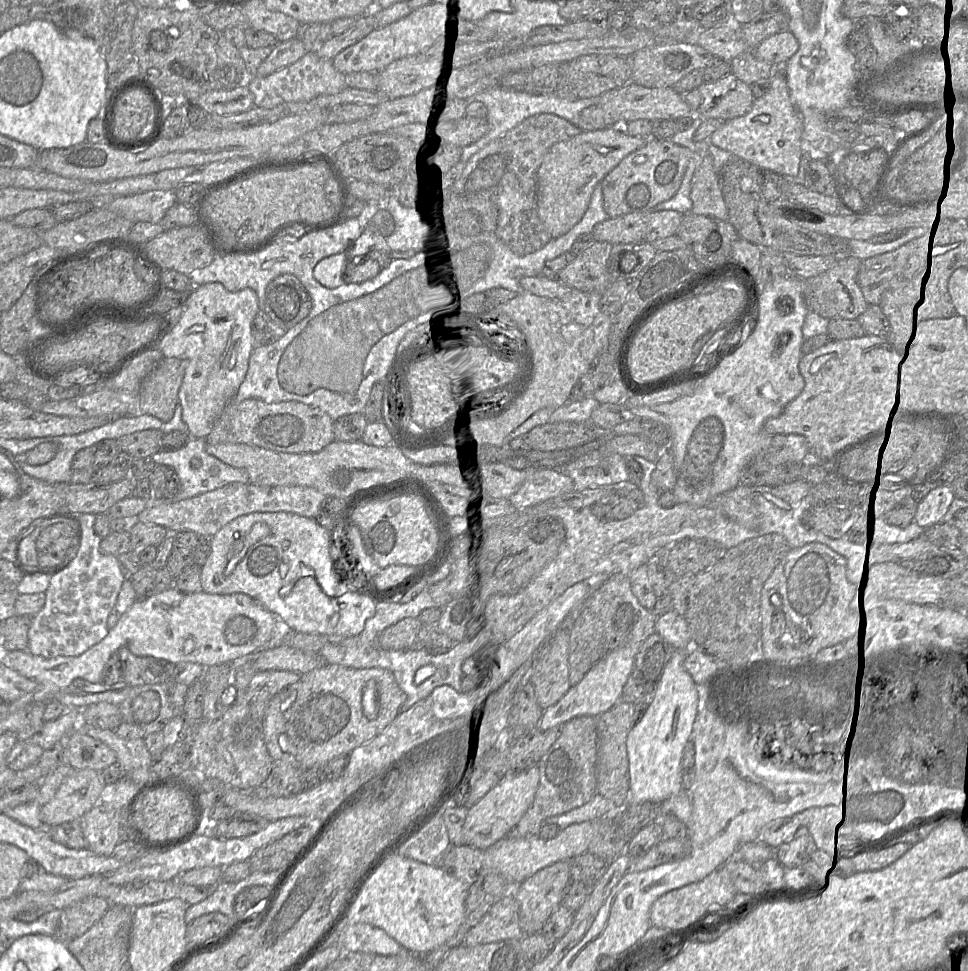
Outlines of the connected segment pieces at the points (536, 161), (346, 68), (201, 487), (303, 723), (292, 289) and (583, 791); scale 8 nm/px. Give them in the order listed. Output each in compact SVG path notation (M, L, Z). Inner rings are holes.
M554 114L529 117L488 143L466 162L460 179L453 184L453 194L468 201L494 202L499 210L495 230L499 239L518 255L539 251L552 237L538 215L537 171L554 144L580 132L576 125Z
M432 1L389 25L375 28L360 41L343 49L332 59L333 66L343 74L379 72L395 60L423 53L454 14L452 5Z
M190 436L188 443L175 451L160 450L152 456L156 464L172 467L180 479L180 491L172 499L175 501L198 496L233 482L250 483L249 474L245 469L230 466L206 451L206 438Z
M321 665L300 674L296 683L284 688L270 700L263 720L267 750L273 761L285 761L304 770L324 766L377 736L397 717L406 698L389 670ZM369 680L377 684L376 709L370 717L365 715L362 705L363 688Z
M281 274L266 287L264 294L264 312L271 321L291 329L312 310L312 299L293 274Z
M576 717L562 725L559 738L538 763L540 782L533 805L507 837L538 836L547 818L589 802L597 793L597 758L597 717Z

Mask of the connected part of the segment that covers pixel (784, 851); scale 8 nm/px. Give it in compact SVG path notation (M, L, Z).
M801 826L790 840L777 848L776 859L783 867L801 867L815 848L815 841L808 829Z

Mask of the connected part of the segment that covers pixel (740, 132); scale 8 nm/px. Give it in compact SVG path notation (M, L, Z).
M775 68L769 81L768 92L754 99L750 111L744 116L722 121L722 125L709 137L709 142L752 163L759 169L767 169L784 176L796 176L804 156L802 114L791 101L782 70Z

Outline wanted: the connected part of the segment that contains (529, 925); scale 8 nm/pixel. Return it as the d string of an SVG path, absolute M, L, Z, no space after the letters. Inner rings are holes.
M561 861L539 870L515 886L511 893L519 905L519 923L524 936L542 931L553 912L562 904L562 899L570 882L570 864L568 861Z

